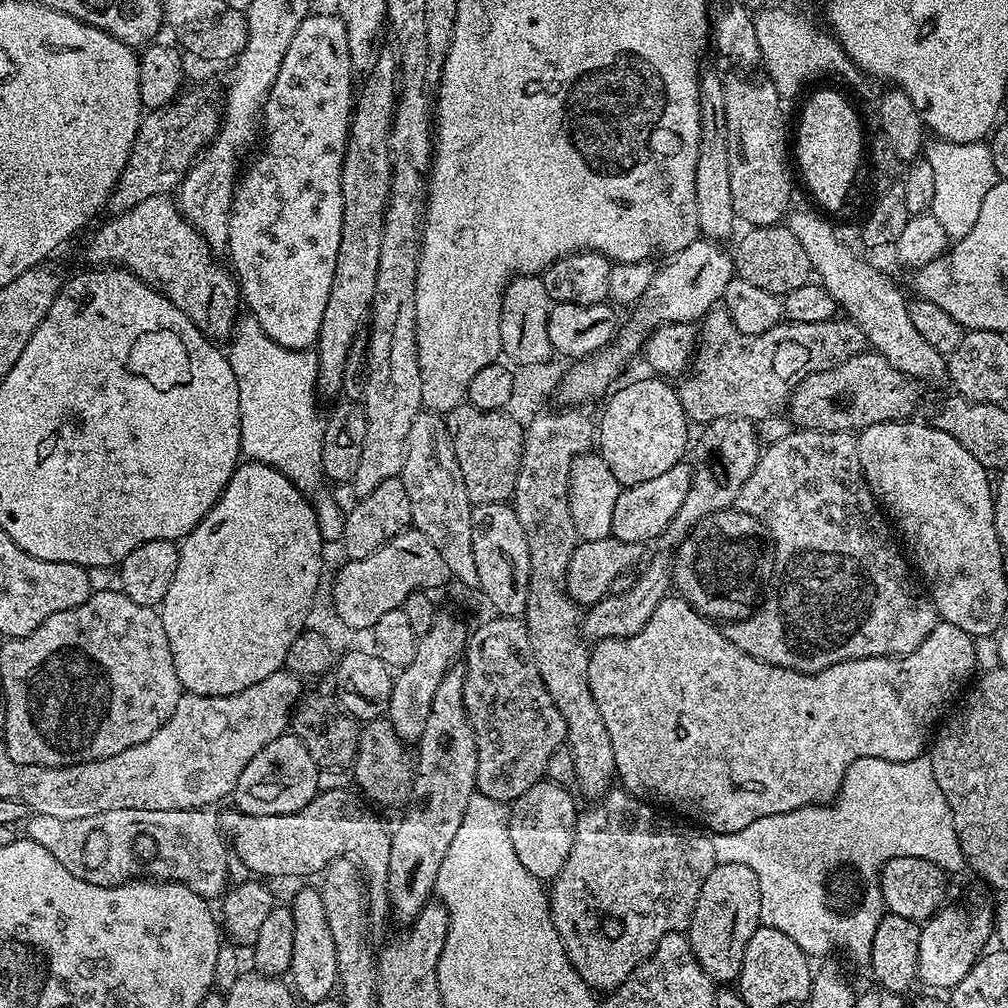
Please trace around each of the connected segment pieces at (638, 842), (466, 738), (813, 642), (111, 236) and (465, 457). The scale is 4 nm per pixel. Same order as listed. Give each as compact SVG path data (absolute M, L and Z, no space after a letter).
M613 790L607 792L605 796L601 796L599 800L588 806L585 812L583 809L577 815L574 846L570 846L570 858L566 858L566 866L562 866L562 870L555 880L551 881L550 907L554 926L558 930L561 942L564 943L564 949L574 966L574 970L578 970L580 977L588 983L588 987L597 993L614 992L622 982L626 982L626 978L630 978L632 971L642 961L652 957L652 951L656 949L658 942L662 942L662 938L666 938L666 934L687 929L690 918L694 914L694 902L698 902L698 893L702 890L702 882L706 882L710 870L716 868L717 863L714 858L711 835L705 834L699 827L689 826L687 823L684 823L685 825L671 824L670 821L663 820L659 814L661 815L653 805L640 800L637 796L631 796L626 791Z
M453 666L446 678L442 678L434 694L434 703L430 705L426 730L422 730L415 748L416 764L414 760L410 799L403 809L405 812L400 825L391 829L386 889L388 904L404 926L416 920L433 899L442 858L446 858L446 850L450 850L450 842L454 842L458 826L462 826L470 798L477 795L478 746L464 705L463 667Z
M809 428L791 431L786 433L781 440L774 441L769 448L767 445L761 451L754 474L750 474L750 478L746 478L735 503L735 507L739 511L758 518L767 526L768 535L772 537L775 567L784 568L784 572L777 571L774 576L775 583L778 582L780 585L777 586L776 593L765 604L763 601L745 620L725 623L722 628L724 637L730 642L734 642L734 646L738 646L738 650L742 650L762 662L789 668L795 672L821 672L838 662L858 658L909 656L914 650L918 650L918 646L922 646L926 642L930 630L934 630L934 626L938 622L938 613L935 604L932 603L931 595L925 591L917 573L910 567L909 557L902 551L901 541L898 539L893 525L886 519L876 496L866 482L862 462L858 462L856 436L851 432L819 432Z
M165 194L163 196L155 196L154 198L146 198L146 202L138 202L138 206L134 206L130 210L125 212L117 212L108 220L92 237L88 240L88 245L84 248L84 256L89 260L89 265L92 266L119 266L127 268L129 272L133 272L143 284L149 284L152 288L158 289L158 291L165 296L170 302L174 302L174 306L178 306L182 310L182 314L186 314L186 318L190 318L190 322L194 322L194 326L198 326L198 330L204 333L209 340L213 342L221 342L220 340L227 341L231 337L237 323L238 317L242 312L242 297L240 295L239 283L231 271L227 267L224 268L215 260L213 249L209 248L208 243L202 238L202 234L196 227L194 227L187 218L185 218L180 212L180 206L176 203L175 199L171 195Z
M467 402L459 404L455 410L447 413L450 438L454 442L454 454L462 470L462 482L466 482L466 494L470 494L473 505L511 501L516 479L520 477L526 428L510 413L508 410L478 410Z

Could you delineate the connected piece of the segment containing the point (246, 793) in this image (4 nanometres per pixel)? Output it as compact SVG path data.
M287 732L264 746L246 764L242 774L238 776L232 795L235 807L251 816L266 817L267 814L296 813L308 805L320 791L320 773L301 740L293 733Z

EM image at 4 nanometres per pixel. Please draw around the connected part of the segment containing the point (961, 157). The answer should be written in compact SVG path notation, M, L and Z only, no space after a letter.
M932 138L925 143L923 159L930 162L934 170L934 202L931 213L946 230L949 241L955 242L970 234L974 222L978 222L978 213L982 210L982 201L997 182L994 170L994 158L984 142L950 142Z

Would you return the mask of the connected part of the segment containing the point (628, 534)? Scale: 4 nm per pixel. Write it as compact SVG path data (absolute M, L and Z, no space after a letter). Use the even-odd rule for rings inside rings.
M684 462L675 464L670 470L658 474L658 478L649 478L647 482L638 482L629 488L621 487L618 503L614 506L611 539L641 546L647 545L647 540L659 541L662 530L670 526L692 485L692 468L686 465Z

